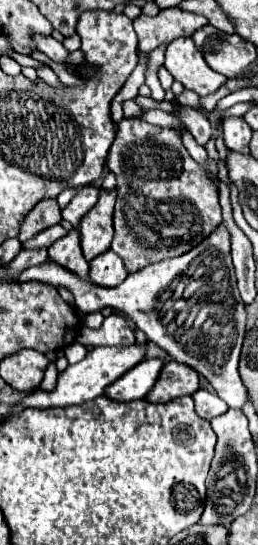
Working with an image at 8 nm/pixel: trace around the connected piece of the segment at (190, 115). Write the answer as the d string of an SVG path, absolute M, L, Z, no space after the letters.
M174 103L174 105L178 107L178 109L176 109L176 115L184 121L186 129L194 135L196 143L198 143L198 145L202 145L202 147L206 147L206 143L208 143L208 141L210 141L210 137L212 137L212 125L210 125L208 117L206 117L206 115L202 115L202 113L198 113L196 109L180 107L178 103Z

